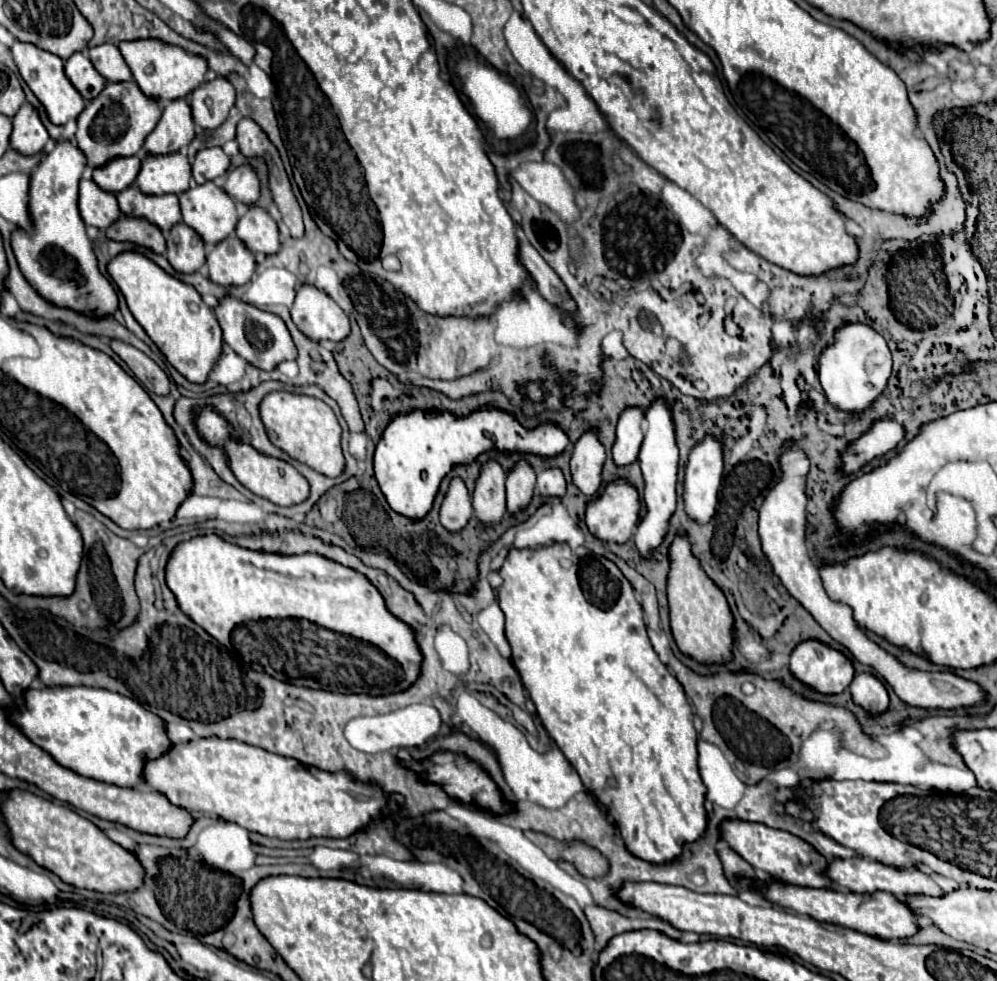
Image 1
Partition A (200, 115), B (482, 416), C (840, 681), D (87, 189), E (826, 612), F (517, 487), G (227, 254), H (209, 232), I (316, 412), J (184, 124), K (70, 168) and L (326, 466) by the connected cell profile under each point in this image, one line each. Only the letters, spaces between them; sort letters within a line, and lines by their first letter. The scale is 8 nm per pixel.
A
B
C
D
E
F
G
H
I L
J
K

